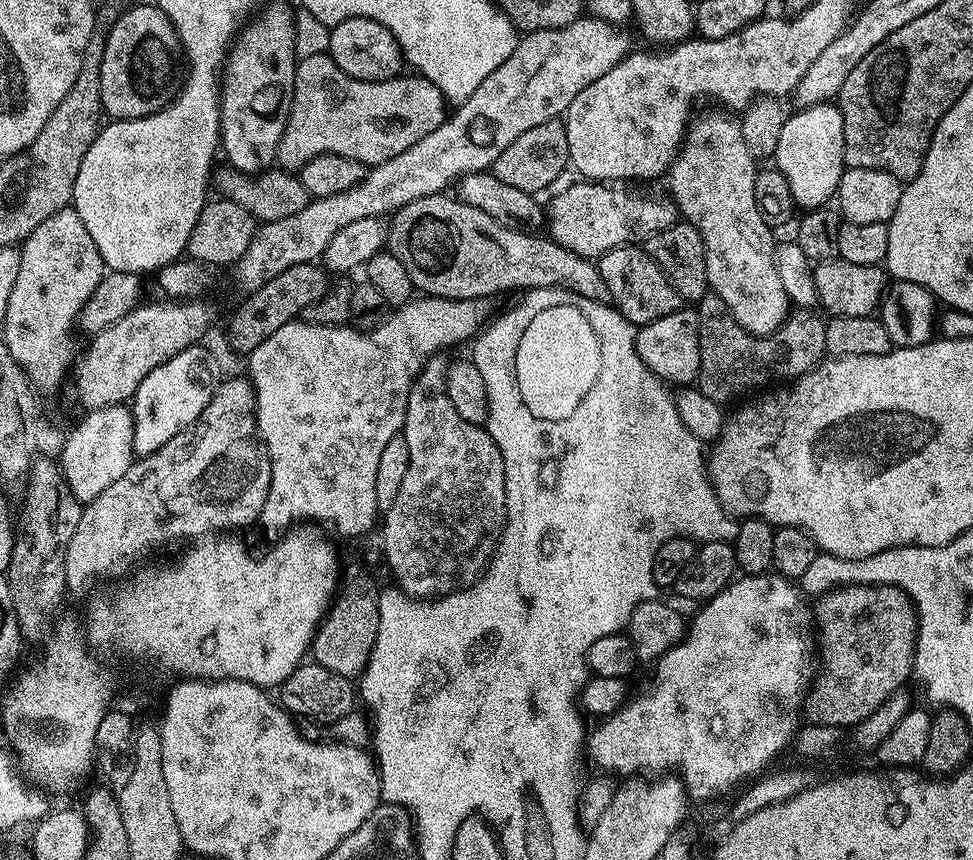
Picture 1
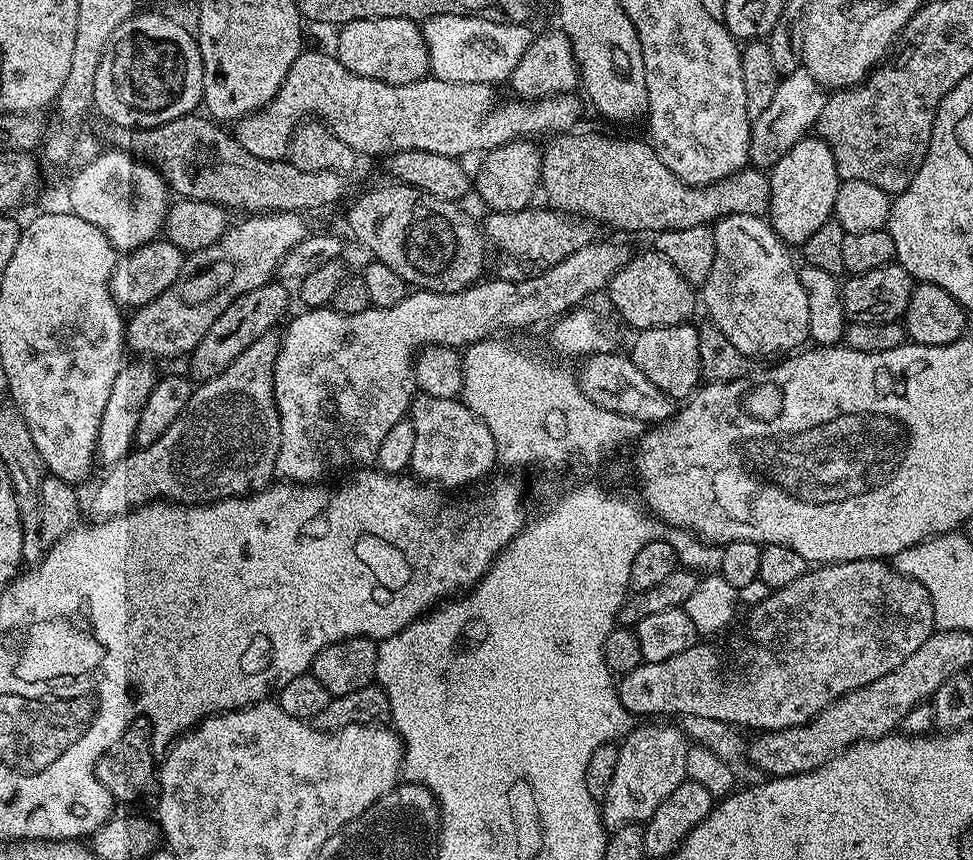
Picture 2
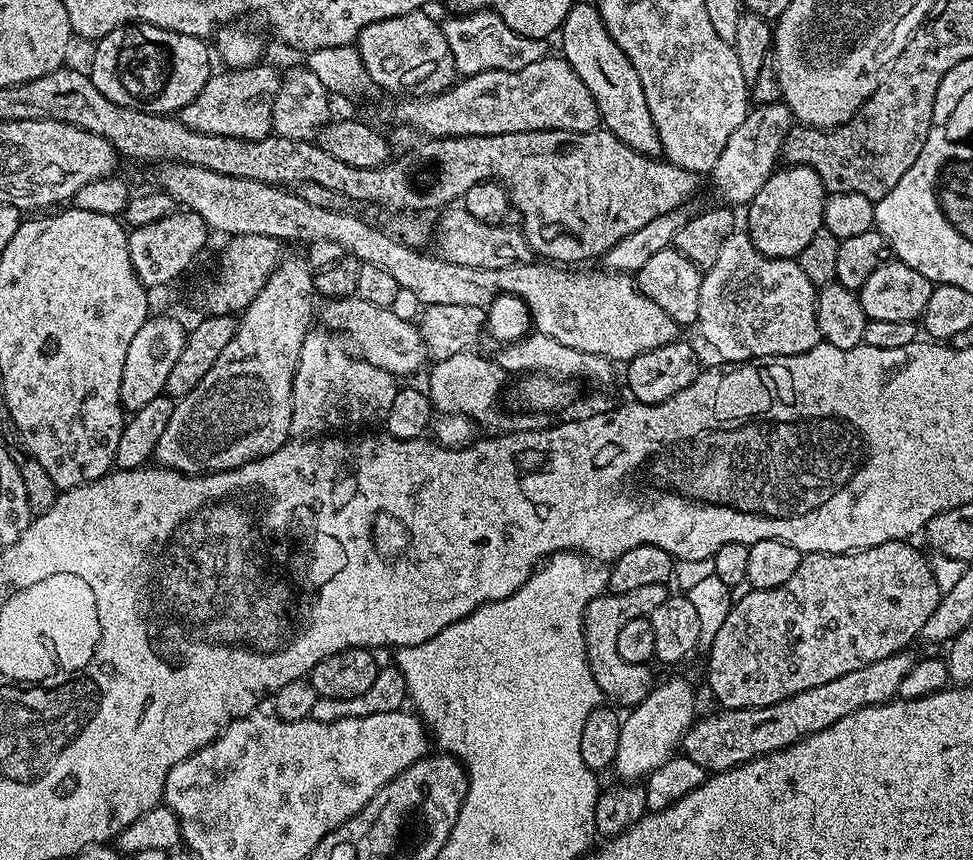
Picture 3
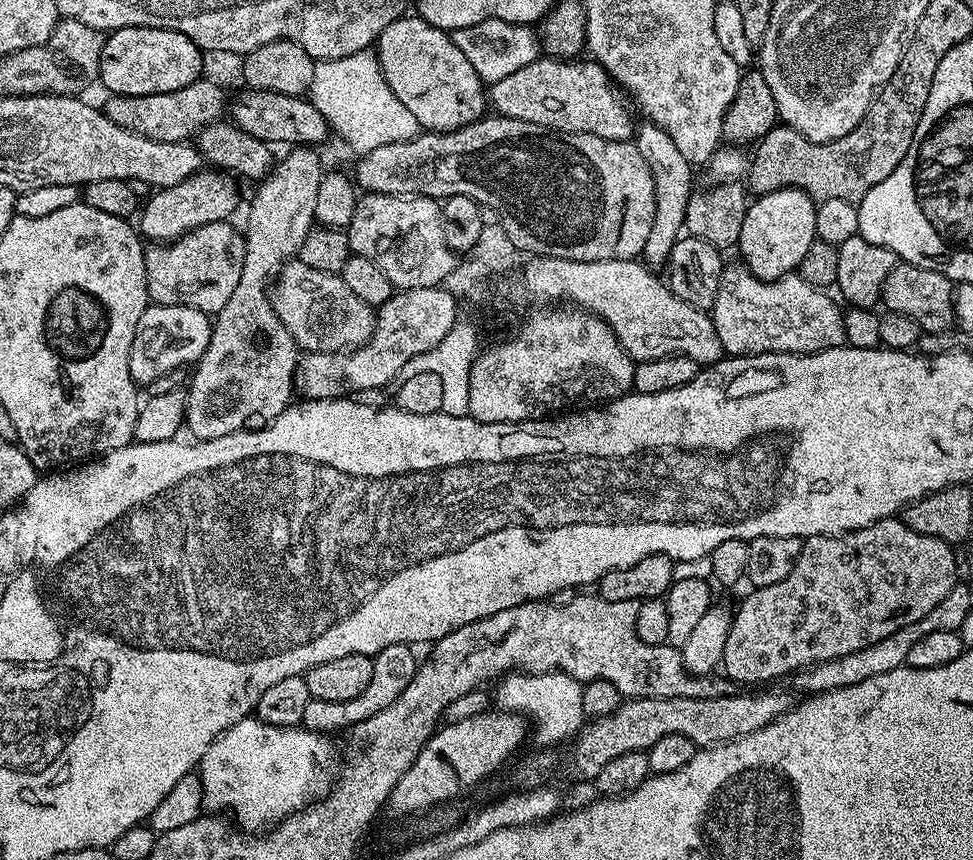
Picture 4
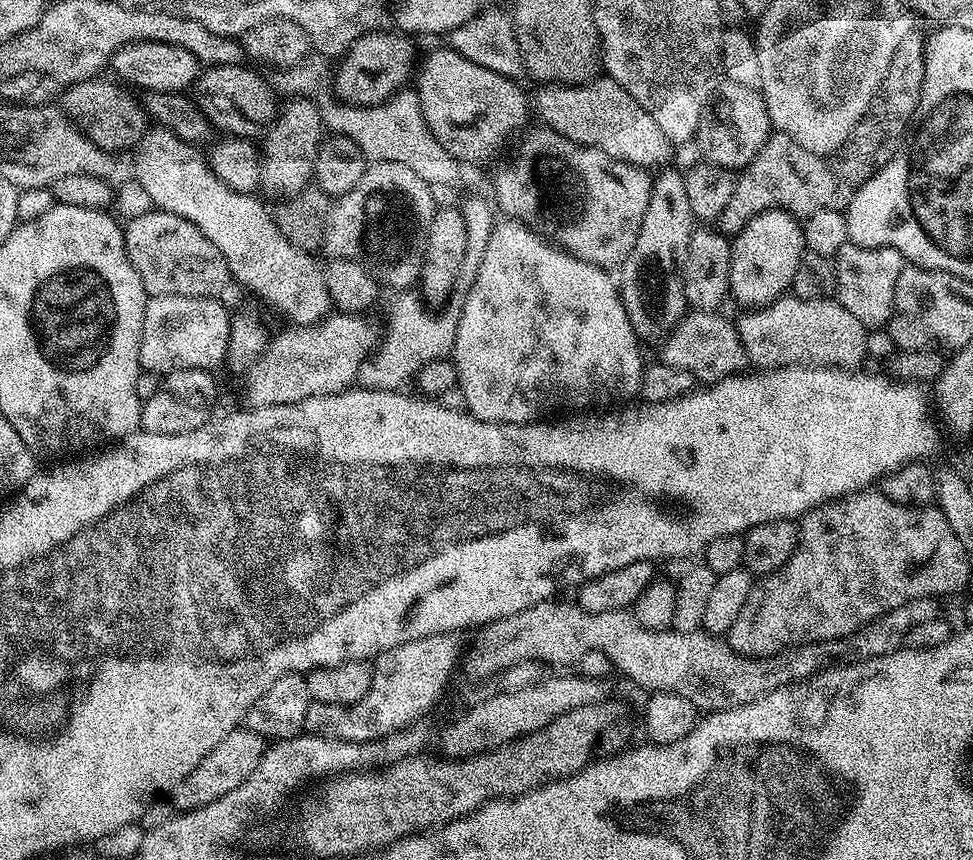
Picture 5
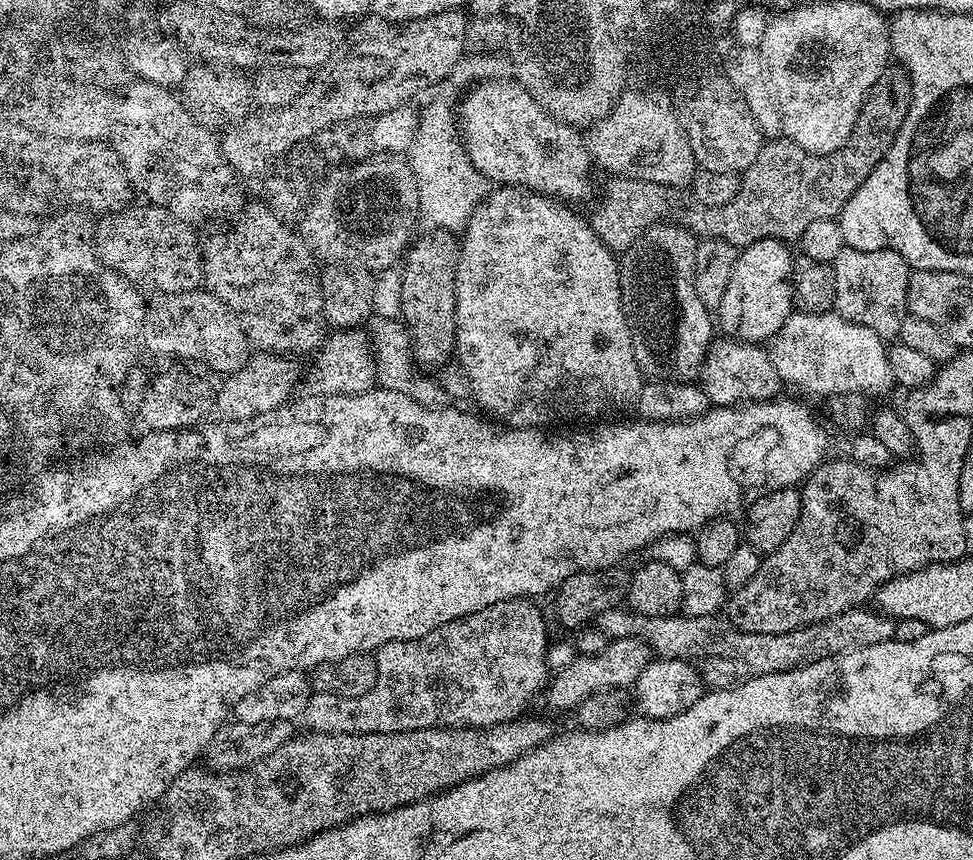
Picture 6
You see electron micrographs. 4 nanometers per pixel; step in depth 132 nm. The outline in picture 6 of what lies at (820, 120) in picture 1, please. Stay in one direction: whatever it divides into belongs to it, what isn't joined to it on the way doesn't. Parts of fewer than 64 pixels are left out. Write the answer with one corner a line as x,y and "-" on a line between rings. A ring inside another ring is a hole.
766,238
754,242
750,246
739,249
740,257
734,262
734,274
730,274
730,286
726,286
726,295
722,297
718,309
718,328
725,337
733,340
741,340
743,344
763,345
771,341
772,335
786,322
786,318
792,315
794,305
792,303
792,262
794,252
789,245
782,240

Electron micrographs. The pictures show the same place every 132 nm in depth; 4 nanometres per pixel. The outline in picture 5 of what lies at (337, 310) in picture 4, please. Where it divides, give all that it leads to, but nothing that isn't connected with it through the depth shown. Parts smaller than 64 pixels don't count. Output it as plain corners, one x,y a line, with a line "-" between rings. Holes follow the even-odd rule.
152,126
134,149
136,155
136,180
140,188
153,200
155,207
161,212
178,214
178,218
186,218
218,250
222,250
222,258
226,258
231,279
249,288
256,296
261,296
276,312
281,312
292,326
317,324
333,311
332,299
326,290
326,278
321,261
316,261
315,255
298,250
290,242
286,242
286,234
278,230
276,217
263,204
265,201
259,195
250,192
236,192
226,182
212,173
212,165
208,157
190,141
184,141
169,129

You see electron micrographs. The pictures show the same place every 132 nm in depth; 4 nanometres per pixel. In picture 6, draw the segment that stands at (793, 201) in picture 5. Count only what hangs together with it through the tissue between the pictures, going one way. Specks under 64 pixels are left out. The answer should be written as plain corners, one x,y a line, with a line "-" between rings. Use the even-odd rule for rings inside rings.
898,62
889,63
884,73
864,99
858,122
850,138
830,154
814,154
802,150
798,142
787,138
769,139
758,150
758,158
740,176
738,194
726,206
707,209
708,232
713,240
725,240
739,250
759,240
774,238
785,242
799,241
802,230
821,218
831,220
850,198
870,178
874,166
882,162
886,150
894,142
906,114
910,110
912,83
908,72

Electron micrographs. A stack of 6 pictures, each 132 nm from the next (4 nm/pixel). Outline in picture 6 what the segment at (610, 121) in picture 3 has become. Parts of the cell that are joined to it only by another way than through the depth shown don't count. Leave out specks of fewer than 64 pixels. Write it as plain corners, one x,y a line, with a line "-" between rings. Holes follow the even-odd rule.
671,222
656,224
647,228
629,248
624,249
618,260
620,297
632,335
634,358
648,378
660,373
674,380
695,381
704,369
704,359
714,339
713,313
702,306
702,298
698,298
698,290
694,290
694,254
698,240
688,231
687,227

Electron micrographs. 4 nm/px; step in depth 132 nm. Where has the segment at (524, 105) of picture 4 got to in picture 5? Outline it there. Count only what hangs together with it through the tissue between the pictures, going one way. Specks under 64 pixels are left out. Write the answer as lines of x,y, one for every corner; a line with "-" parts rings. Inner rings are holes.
597,78
588,81
587,84
545,84
537,89
536,96
534,92
535,115
537,112
544,119
541,121
547,127
570,138
575,144
584,144
587,148
597,148
610,154
610,158
625,160
649,170
659,169
664,166
659,166
659,164
664,164
671,158
674,145
662,132
662,126
658,126
658,122
654,122
654,118
650,114
646,114
646,110
642,110
642,106
638,106
638,102
634,98
630,98
630,94
626,94
626,90
622,90
622,86
618,86
618,82
607,78

